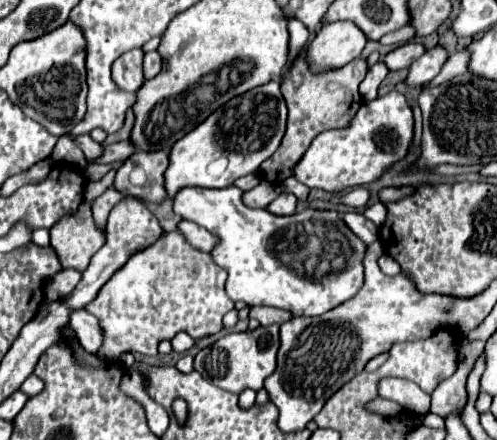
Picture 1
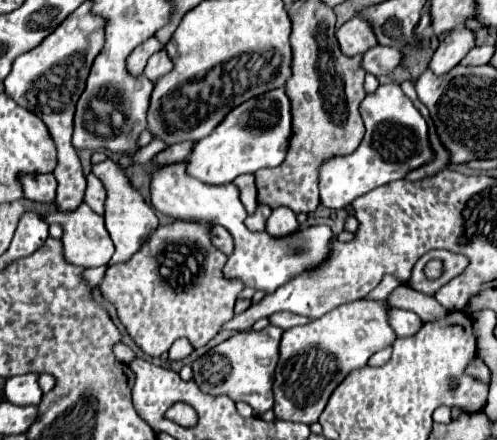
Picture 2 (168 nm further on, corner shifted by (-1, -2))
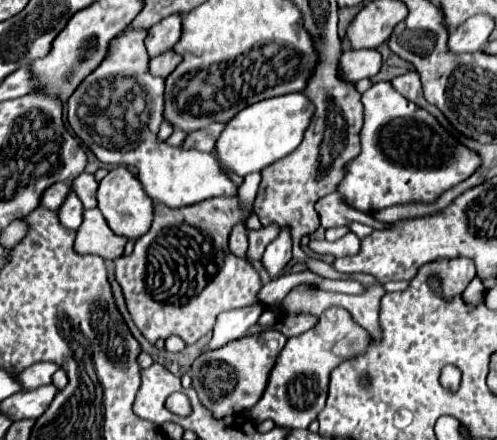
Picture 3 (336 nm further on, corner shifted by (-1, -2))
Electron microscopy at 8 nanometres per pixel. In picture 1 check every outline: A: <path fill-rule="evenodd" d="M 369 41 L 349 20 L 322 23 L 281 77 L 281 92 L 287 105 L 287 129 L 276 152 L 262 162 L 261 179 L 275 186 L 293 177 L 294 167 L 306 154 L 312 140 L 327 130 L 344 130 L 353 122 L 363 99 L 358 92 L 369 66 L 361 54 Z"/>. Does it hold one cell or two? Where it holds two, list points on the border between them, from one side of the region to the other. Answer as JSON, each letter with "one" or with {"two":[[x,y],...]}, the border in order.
{"A":{"two":[[305,50],[310,68],[313,71],[341,67],[353,58],[360,57]]}}

